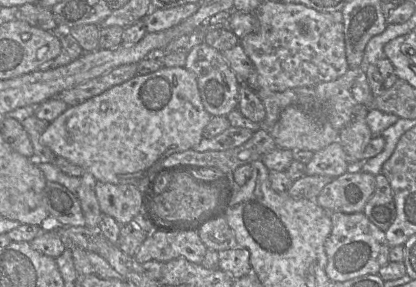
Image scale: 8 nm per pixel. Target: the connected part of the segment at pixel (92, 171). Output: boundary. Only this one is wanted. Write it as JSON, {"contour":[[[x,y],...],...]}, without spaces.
{"contour":[[[161,67],[155,72],[140,75],[128,81],[116,85],[100,95],[88,99],[82,104],[76,106],[69,106],[68,109],[63,112],[54,121],[50,122],[47,129],[40,136],[40,142],[42,145],[48,147],[55,156],[60,156],[67,159],[69,162],[76,164],[83,168],[86,172],[86,177],[91,180],[113,183],[113,184],[134,184],[137,185],[138,181],[150,177],[149,182],[154,182],[155,179],[167,171],[167,167],[162,166],[162,161],[169,155],[182,152],[189,149],[193,149],[199,144],[203,138],[203,132],[207,124],[210,122],[212,115],[204,108],[202,103],[200,91],[198,88],[197,79],[194,73],[189,71],[186,67]]]}

